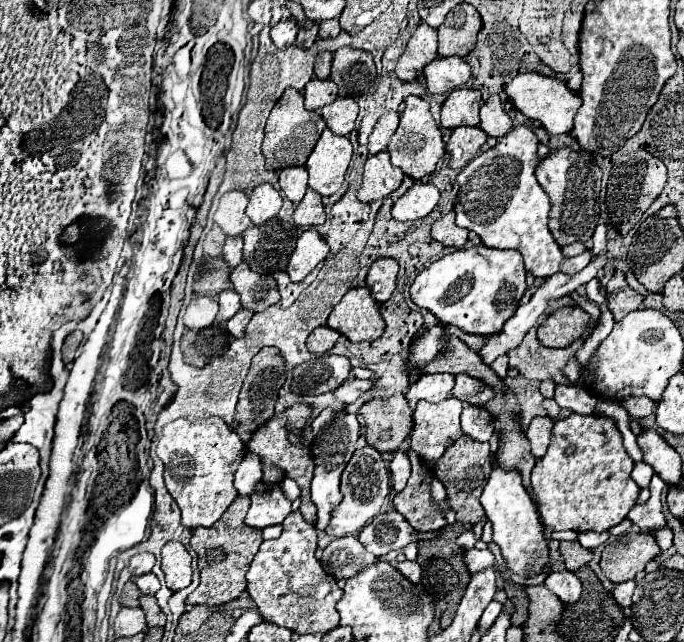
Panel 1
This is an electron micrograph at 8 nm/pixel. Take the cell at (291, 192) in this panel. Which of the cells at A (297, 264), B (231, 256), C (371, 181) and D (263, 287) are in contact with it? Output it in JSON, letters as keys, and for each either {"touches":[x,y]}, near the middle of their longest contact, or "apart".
{"A":"apart","B":"apart","C":"apart","D":"apart"}

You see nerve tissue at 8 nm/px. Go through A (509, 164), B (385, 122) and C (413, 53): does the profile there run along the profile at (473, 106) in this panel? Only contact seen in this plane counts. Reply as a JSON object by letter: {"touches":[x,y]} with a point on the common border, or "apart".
{"A":"apart","B":"apart","C":"apart"}

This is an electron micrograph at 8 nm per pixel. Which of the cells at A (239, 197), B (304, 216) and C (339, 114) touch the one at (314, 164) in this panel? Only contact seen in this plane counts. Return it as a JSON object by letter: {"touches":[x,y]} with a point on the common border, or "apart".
{"A":"apart","B":{"touches":[315,191]},"C":{"touches":[334,132]}}

